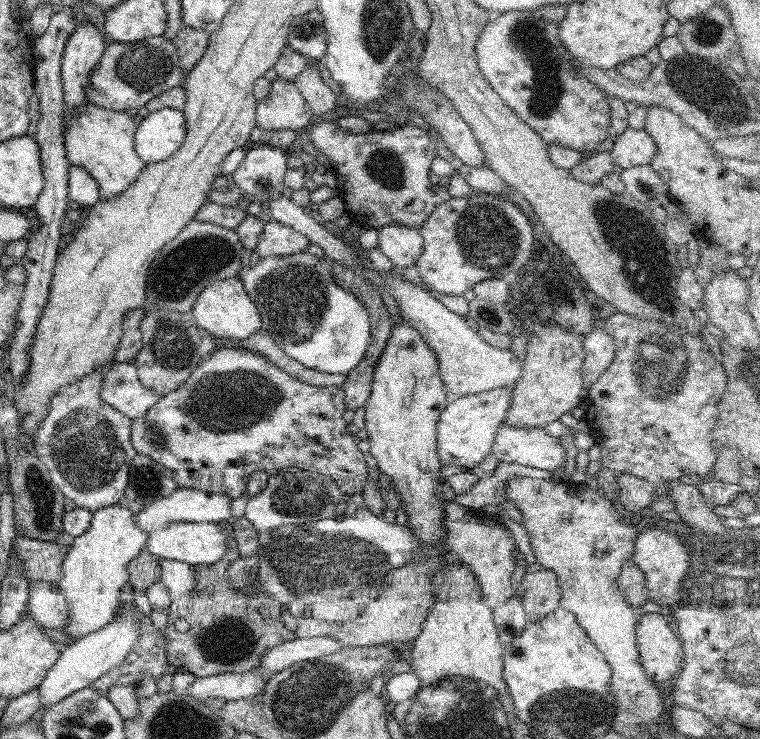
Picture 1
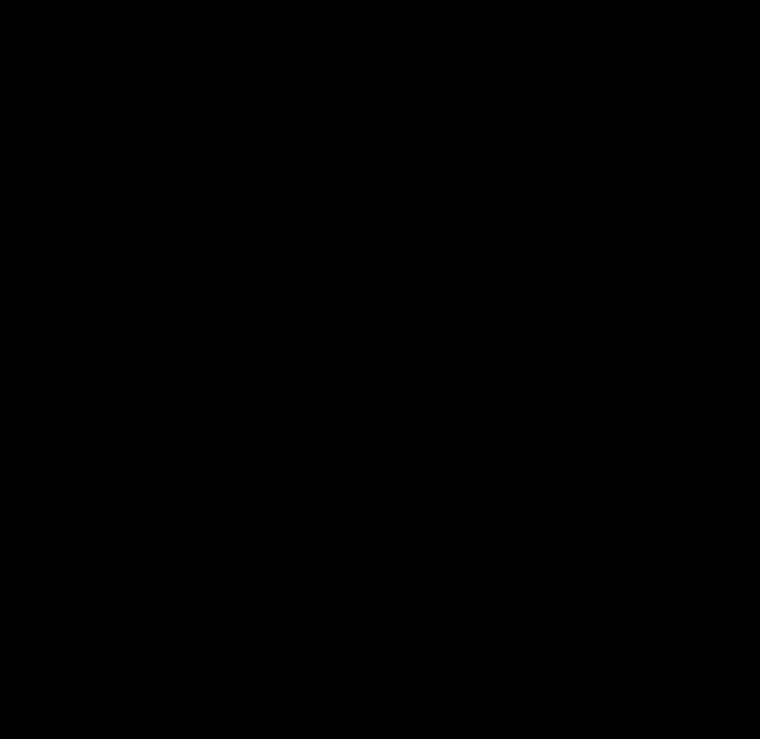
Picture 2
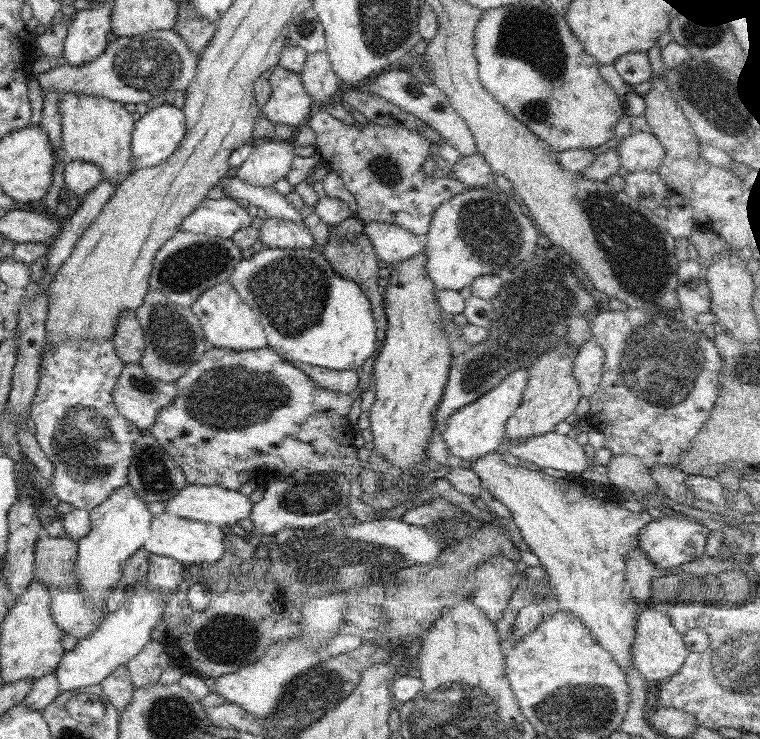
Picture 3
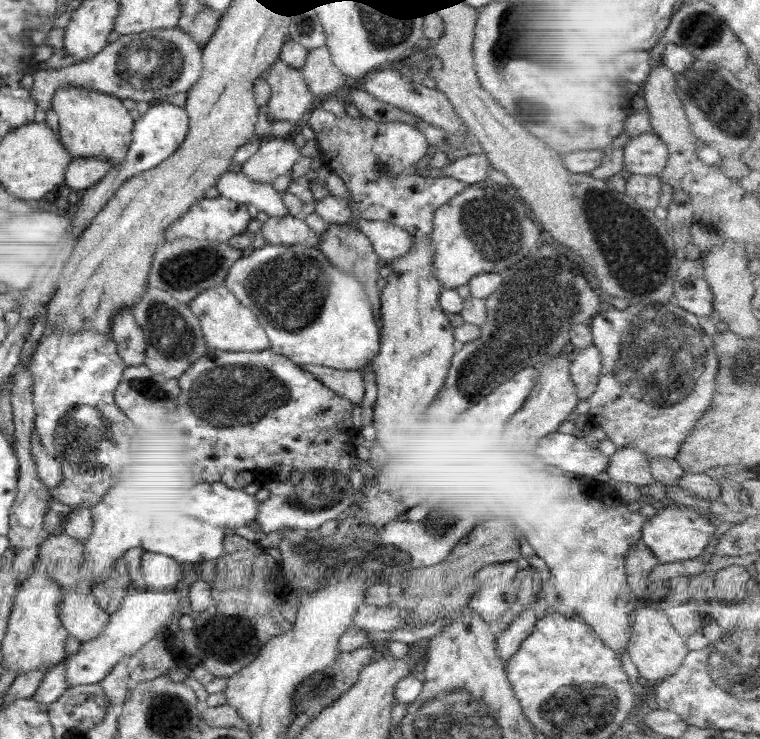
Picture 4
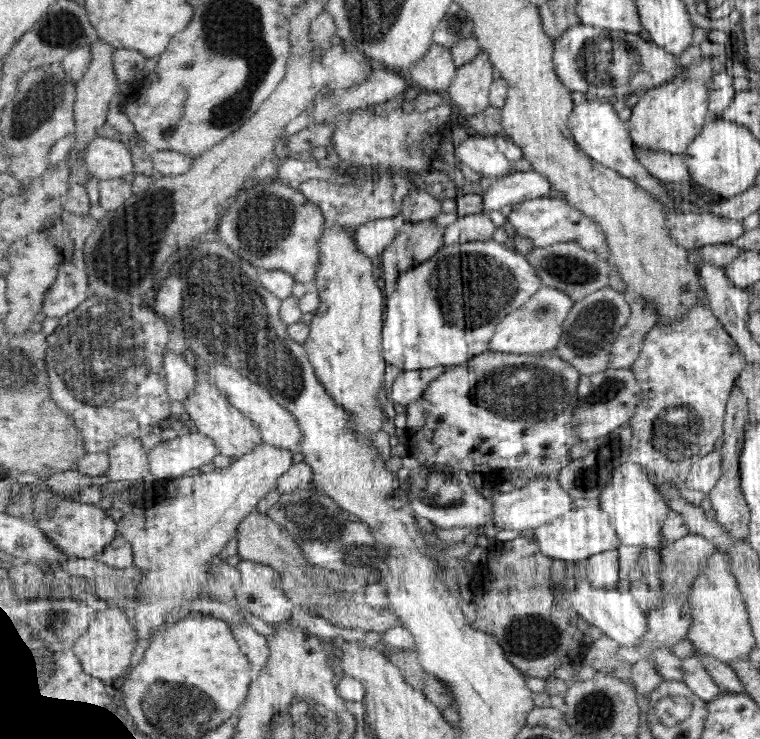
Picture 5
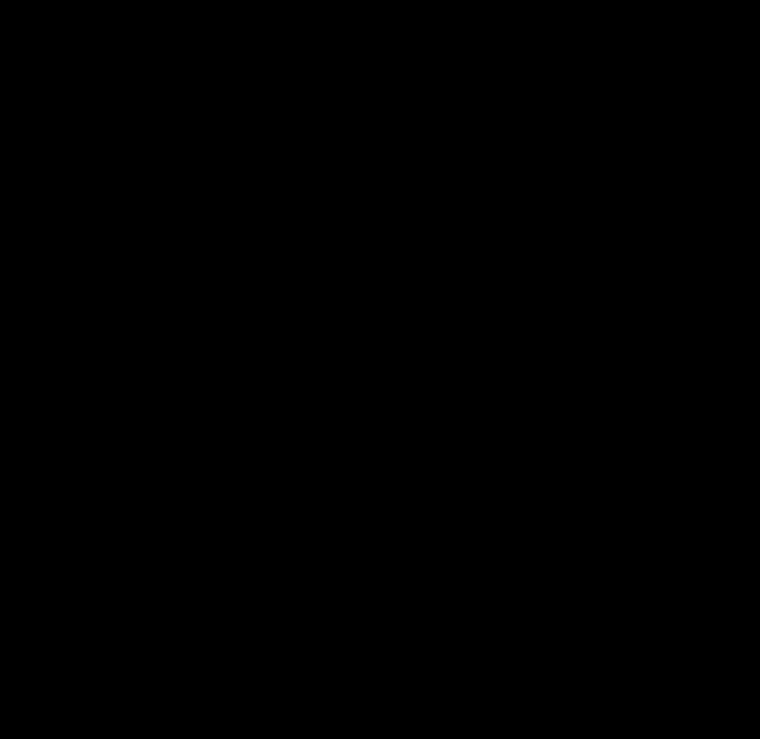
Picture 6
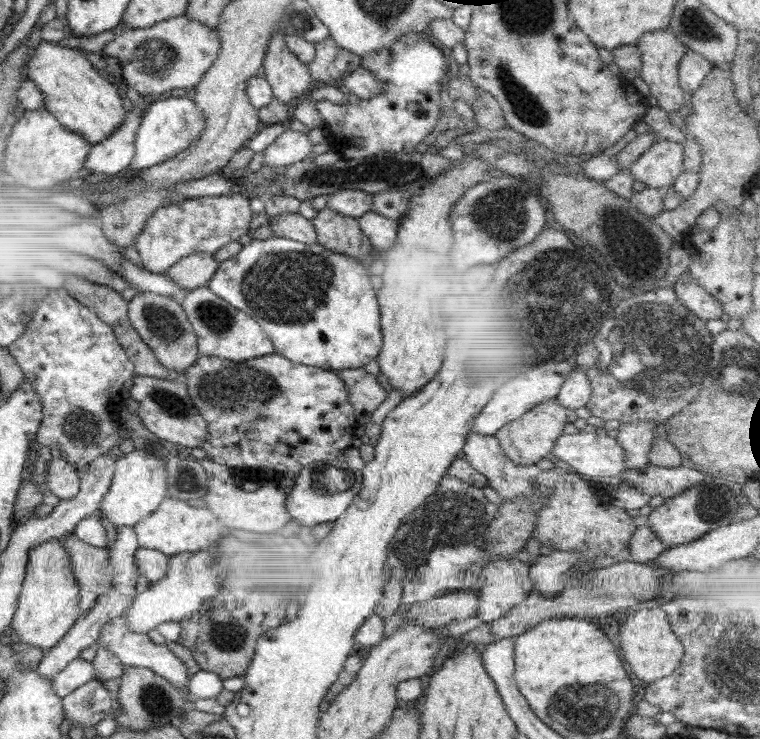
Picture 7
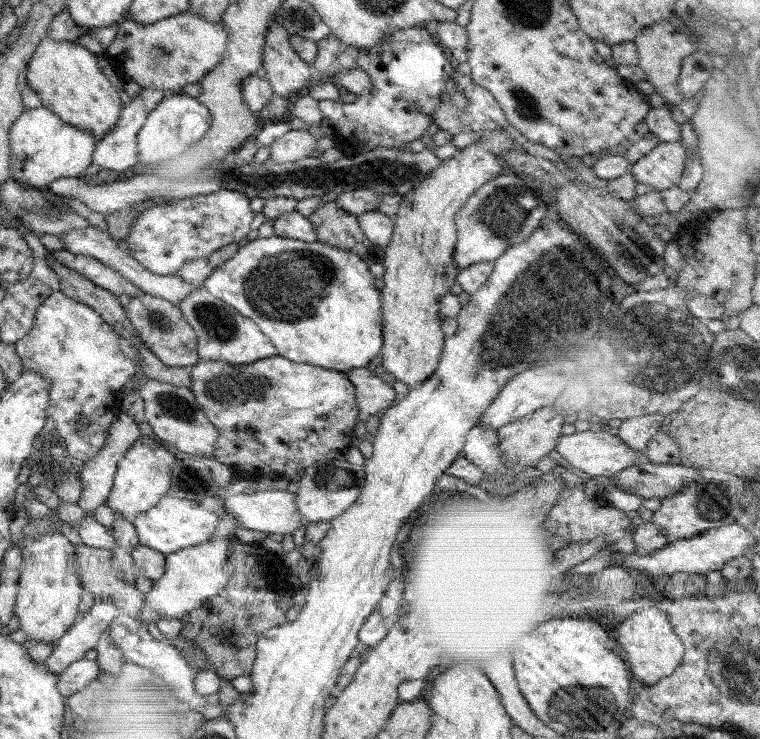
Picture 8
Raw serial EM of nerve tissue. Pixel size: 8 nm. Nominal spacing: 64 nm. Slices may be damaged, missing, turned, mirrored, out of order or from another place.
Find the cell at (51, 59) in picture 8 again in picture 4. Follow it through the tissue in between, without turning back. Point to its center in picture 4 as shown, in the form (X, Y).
(91, 124)

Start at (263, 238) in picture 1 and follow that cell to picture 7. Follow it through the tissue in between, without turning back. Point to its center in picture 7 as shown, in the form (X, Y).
(293, 226)

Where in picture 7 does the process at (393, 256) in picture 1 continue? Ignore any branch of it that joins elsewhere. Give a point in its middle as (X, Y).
(382, 231)

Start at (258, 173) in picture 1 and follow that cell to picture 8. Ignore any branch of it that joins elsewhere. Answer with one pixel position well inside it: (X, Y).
(294, 147)

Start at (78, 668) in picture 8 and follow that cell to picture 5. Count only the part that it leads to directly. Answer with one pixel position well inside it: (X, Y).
(696, 678)

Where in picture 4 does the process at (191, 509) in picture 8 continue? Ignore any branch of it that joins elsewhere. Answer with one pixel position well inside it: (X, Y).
(186, 540)

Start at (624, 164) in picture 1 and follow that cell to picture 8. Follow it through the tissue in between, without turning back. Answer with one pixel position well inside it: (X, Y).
(660, 169)

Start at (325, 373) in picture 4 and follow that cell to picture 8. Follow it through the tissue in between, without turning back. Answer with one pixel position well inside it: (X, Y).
(372, 394)

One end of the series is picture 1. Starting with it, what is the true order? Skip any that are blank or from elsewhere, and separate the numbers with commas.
1, 3, 4, 5, 7, 8

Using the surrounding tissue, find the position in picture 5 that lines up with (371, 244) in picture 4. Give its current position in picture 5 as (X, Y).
(388, 244)

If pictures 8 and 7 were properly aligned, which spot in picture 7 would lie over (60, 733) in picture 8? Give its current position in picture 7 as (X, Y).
(60, 733)

